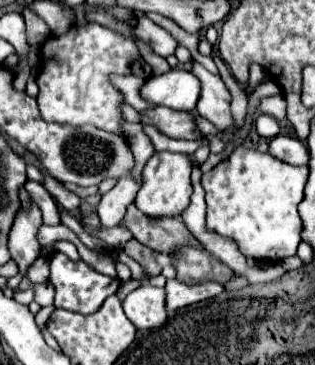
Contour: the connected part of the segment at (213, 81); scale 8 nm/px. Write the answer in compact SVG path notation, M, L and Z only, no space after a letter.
M195 59L191 61L191 73L197 75L197 79L201 79L201 99L197 101L197 111L209 119L217 129L227 129L233 125L231 121L231 111L229 111L229 103L231 103L231 95L225 87L225 83L221 81L221 77L211 75L201 63L197 63Z

